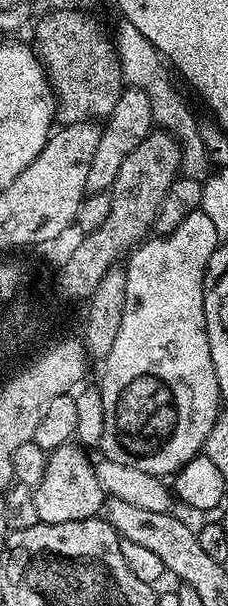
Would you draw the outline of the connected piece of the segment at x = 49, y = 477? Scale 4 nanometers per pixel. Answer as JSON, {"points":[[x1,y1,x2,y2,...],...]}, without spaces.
{"points":[[73,442,47,454,43,479,33,488,40,523,84,521,95,518,103,510,104,492,94,472,94,463,85,454,87,452]]}

